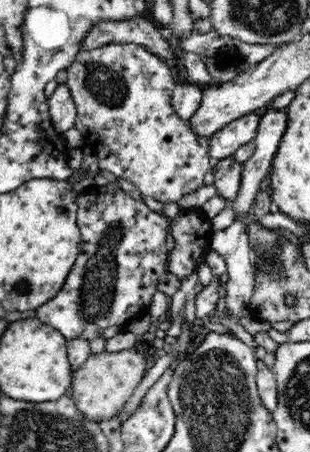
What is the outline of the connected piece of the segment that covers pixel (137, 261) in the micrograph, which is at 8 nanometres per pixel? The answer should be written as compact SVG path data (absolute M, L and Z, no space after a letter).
M115 183L97 185L80 193L77 203L77 225L83 245L81 253L58 296L52 298L48 304L40 306L35 312L43 323L60 330L66 340L84 338L90 341L102 336L104 330L110 326L125 329L126 324L134 318L149 314L152 298L158 292L159 277L167 272L169 253L166 239L170 219L164 213L155 212L142 201L134 199Z

